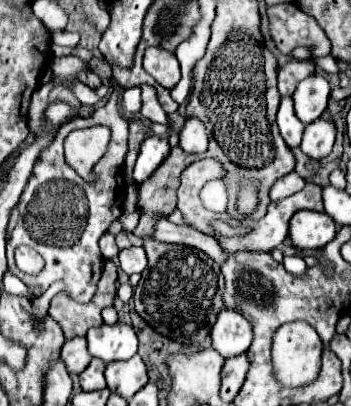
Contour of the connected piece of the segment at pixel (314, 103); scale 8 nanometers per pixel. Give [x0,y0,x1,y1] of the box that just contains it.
[292,73,330,125]

